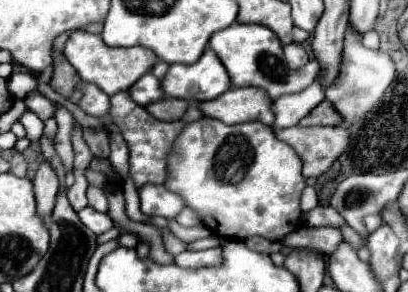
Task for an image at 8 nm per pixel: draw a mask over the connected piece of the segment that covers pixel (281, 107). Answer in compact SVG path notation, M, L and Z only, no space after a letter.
M318 78L312 86L308 86L300 94L290 94L274 100L272 110L274 110L274 124L288 128L298 124L314 106L318 106L324 100L324 90L320 90Z

